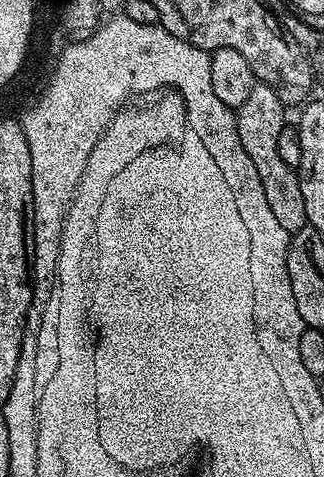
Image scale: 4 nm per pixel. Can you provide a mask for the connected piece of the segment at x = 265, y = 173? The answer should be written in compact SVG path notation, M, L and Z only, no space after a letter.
M263 83L253 85L246 103L242 103L242 107L235 110L238 139L246 150L246 155L250 155L250 160L254 162L258 179L262 179L262 191L266 191L266 203L270 203L274 219L278 219L278 223L282 223L282 227L286 227L286 231L291 235L308 225L308 216L297 170L291 165L282 163L282 155L278 155L278 135L282 135L282 131L286 128L284 113L286 106L280 102L275 91Z

